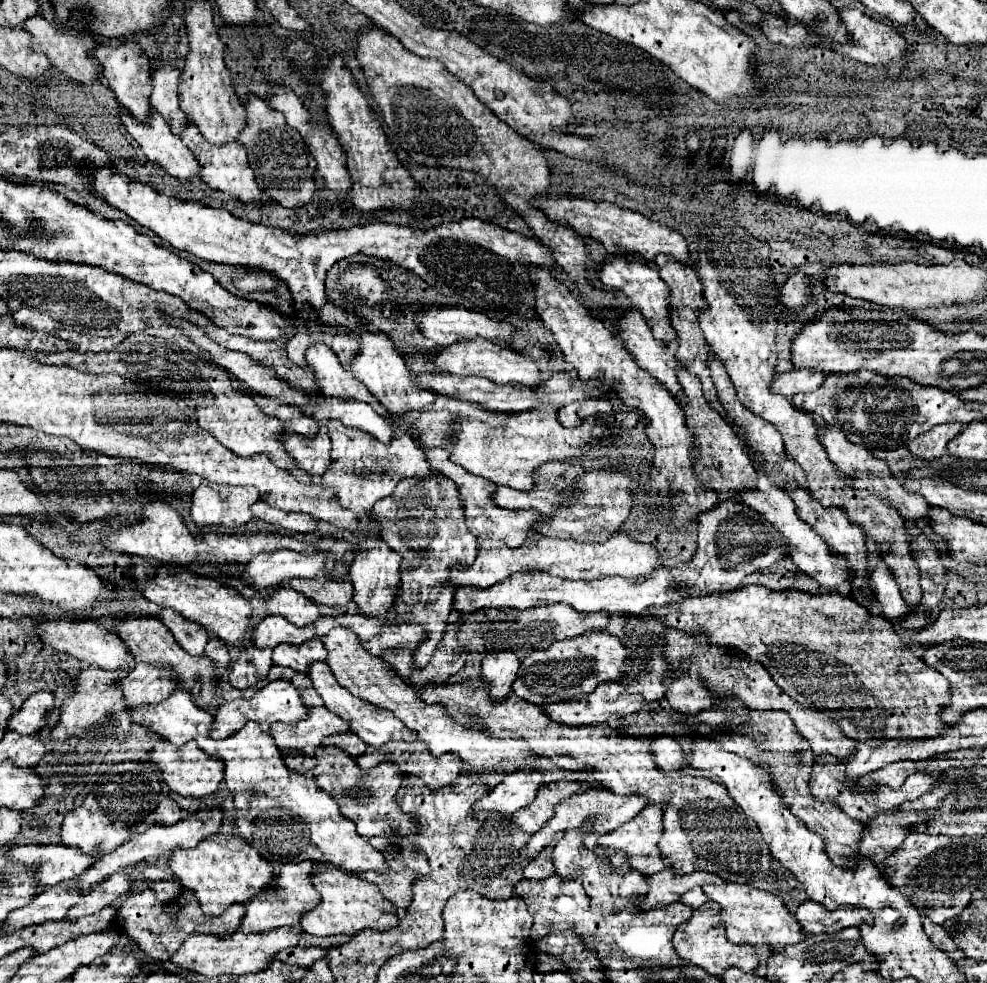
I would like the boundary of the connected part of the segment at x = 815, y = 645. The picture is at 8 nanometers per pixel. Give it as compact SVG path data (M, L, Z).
M751 584L751 586L739 586L731 592L725 592L725 594L699 594L699 596L685 596L681 598L679 602L673 602L673 604L665 604L665 606L651 606L651 616L657 618L659 622L663 622L667 628L675 628L675 630L681 630L685 634L705 634L705 638L711 642L711 644L717 644L717 646L731 646L731 648L737 648L741 650L743 654L747 654L749 658L761 662L767 672L771 674L771 678L775 680L775 684L785 692L789 694L791 698L795 698L799 704L803 706L811 706L811 708L827 708L825 712L831 712L833 720L837 722L837 726L843 730L843 734L847 738L857 738L857 740L869 740L873 736L877 738L931 738L931 736L941 736L943 734L943 728L945 724L939 720L939 708L941 706L947 706L949 704L949 682L945 680L943 674L939 674L937 670L933 670L931 666L927 666L921 658L915 656L915 652L903 644L903 640L899 638L899 634L895 632L893 624L889 620L885 620L883 616L877 616L877 614L871 614L867 608L863 608L861 604L857 604L853 598L847 598L847 596L841 596L841 594L819 594L819 596L813 596L813 594L807 594L807 592L799 592L799 590L769 590L765 586L757 586L757 584Z

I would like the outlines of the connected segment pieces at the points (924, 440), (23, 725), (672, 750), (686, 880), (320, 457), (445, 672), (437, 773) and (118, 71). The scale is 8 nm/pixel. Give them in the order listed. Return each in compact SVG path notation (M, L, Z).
M959 422L939 424L939 426L933 426L929 432L919 434L913 442L907 444L907 448L911 450L913 456L921 460L937 460L947 454L947 442L953 440L959 432L961 432Z
M35 692L23 702L21 710L13 712L13 716L7 720L7 730L23 736L35 734L47 724L47 712L53 710L53 706L51 692Z
M661 737L659 741L655 741L653 754L655 754L657 766L661 766L663 770L668 772L682 771L681 767L685 763L685 754L681 750L681 744L675 738L666 740L666 737Z
M671 868L661 870L659 874L653 874L647 878L649 892L643 894L643 910L655 908L655 906L667 906L679 900L679 896L687 890L693 890L703 884L717 884L723 882L715 874L709 872L691 872L691 874L675 874Z
M321 426L319 434L313 438L295 434L295 432L287 432L281 438L281 444L285 446L289 456L307 476L323 476L327 472L327 468L333 464L327 426Z
M447 624L447 630L441 638L441 642L437 644L437 650L433 652L429 664L423 670L413 670L409 674L409 678L405 678L411 684L435 684L435 682L445 682L449 676L457 674L465 662L461 662L463 658L463 650L455 640L455 632L457 628L453 624Z
M405 752L399 756L397 764L405 774L417 774L419 778L423 778L425 784L433 790L449 786L461 774L461 758L457 758L457 754L445 754L435 758L429 752L425 752L425 756Z
M125 42L121 46L97 46L95 48L95 58L101 62L103 66L103 74L107 78L109 88L115 92L117 102L127 108L131 112L131 116L139 122L145 122L151 114L151 104L149 104L149 96L153 90L151 84L151 68L149 68L149 60L141 54L139 46L135 42Z

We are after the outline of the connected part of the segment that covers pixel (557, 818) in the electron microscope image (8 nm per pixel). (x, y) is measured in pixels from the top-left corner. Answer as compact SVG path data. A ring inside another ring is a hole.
M589 788L581 794L573 794L569 798L565 798L557 808L555 808L555 816L537 832L531 836L531 840L527 842L527 846L521 850L521 856L527 860L527 862L533 862L541 850L545 850L553 836L559 832L559 830L567 830L567 828L581 828L583 822L591 822L593 820L593 830L585 834L585 848L595 848L598 843L599 836L605 832L615 830L621 824L629 822L631 818L635 818L643 808L647 806L645 798L641 796L617 796L613 794L611 790L605 790L605 788Z

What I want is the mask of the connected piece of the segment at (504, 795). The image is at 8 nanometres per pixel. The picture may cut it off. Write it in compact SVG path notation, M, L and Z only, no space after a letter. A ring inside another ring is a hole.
M521 768L513 774L507 774L501 784L477 800L473 804L473 812L501 812L511 816L517 810L529 806L541 786L543 778L535 768Z

